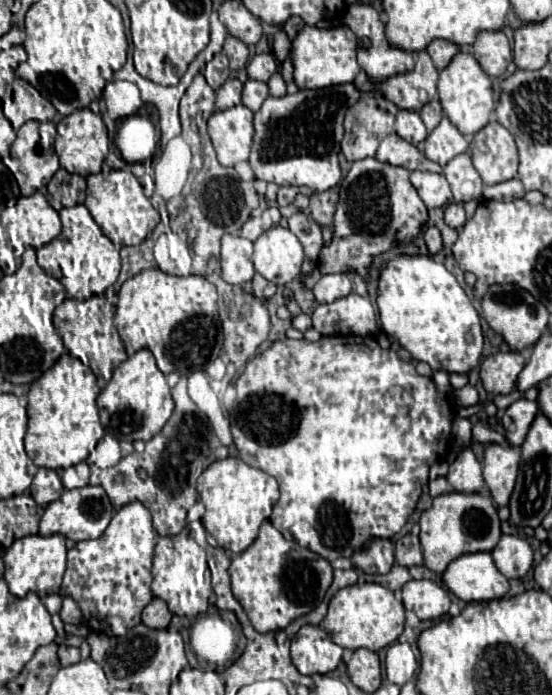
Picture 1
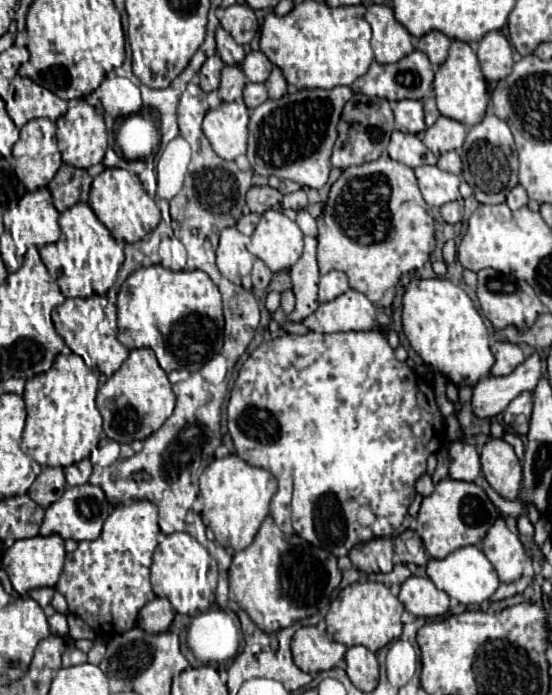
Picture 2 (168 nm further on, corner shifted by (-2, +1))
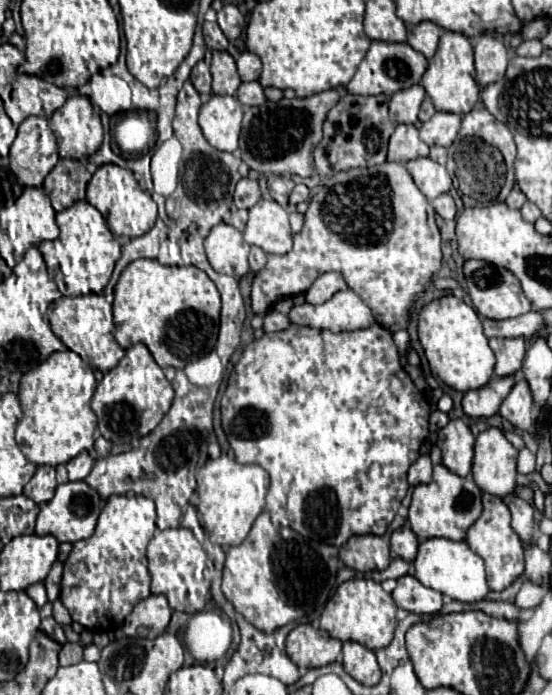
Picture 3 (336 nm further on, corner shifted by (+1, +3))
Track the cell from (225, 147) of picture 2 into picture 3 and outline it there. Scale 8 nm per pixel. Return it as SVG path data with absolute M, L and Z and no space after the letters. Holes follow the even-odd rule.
M212 95L208 103L200 107L200 127L208 143L220 151L236 151L238 149L238 135L240 135L240 125L242 125L242 105L236 97L232 95Z

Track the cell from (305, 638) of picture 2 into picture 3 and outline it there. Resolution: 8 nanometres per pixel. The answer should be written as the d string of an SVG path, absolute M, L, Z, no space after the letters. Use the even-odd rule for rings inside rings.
M304 623L294 627L286 637L286 653L300 669L322 667L334 663L342 651L342 641L322 637L318 629Z

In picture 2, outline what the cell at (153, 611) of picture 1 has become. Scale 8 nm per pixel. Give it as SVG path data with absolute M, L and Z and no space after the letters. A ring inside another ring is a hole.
M155 597L139 611L137 627L141 627L147 633L163 633L169 629L173 617L175 617L175 611L169 605L169 601Z

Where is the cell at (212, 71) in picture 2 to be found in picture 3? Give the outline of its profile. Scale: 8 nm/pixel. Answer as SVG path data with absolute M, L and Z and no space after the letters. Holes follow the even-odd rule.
M198 61L194 67L192 67L192 75L190 75L190 81L194 85L194 89L198 93L210 93L210 83L212 83L212 77L210 77L210 69L204 61Z

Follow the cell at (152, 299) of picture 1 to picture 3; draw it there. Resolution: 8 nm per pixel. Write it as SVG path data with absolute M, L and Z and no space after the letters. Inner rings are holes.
M136 259L120 275L112 307L118 345L126 349L144 343L162 369L184 369L188 363L208 355L216 345L220 293L198 267L166 267L156 259Z

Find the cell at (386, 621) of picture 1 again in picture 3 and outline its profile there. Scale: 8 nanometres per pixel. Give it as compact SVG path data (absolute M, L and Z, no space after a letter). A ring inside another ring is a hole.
M350 579L342 583L334 597L326 603L326 609L320 619L320 631L340 641L358 641L364 647L376 651L386 647L396 629L396 603L390 593L386 593L380 583L372 579Z

